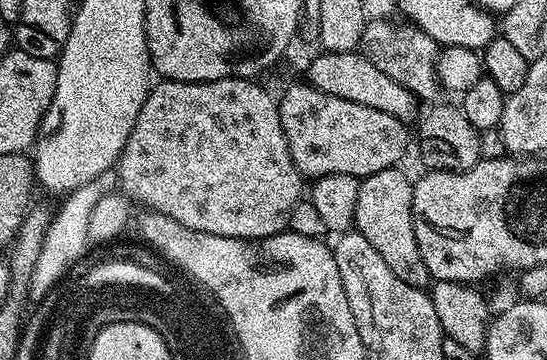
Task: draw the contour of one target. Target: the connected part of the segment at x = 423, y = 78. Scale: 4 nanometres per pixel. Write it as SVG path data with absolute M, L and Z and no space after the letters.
M367 21L363 32L360 50L366 55L384 76L392 76L396 84L408 88L419 100L434 98L440 93L440 79L438 77L438 59L440 47L432 40L432 36L425 34L420 27L409 21L402 22L374 22Z

